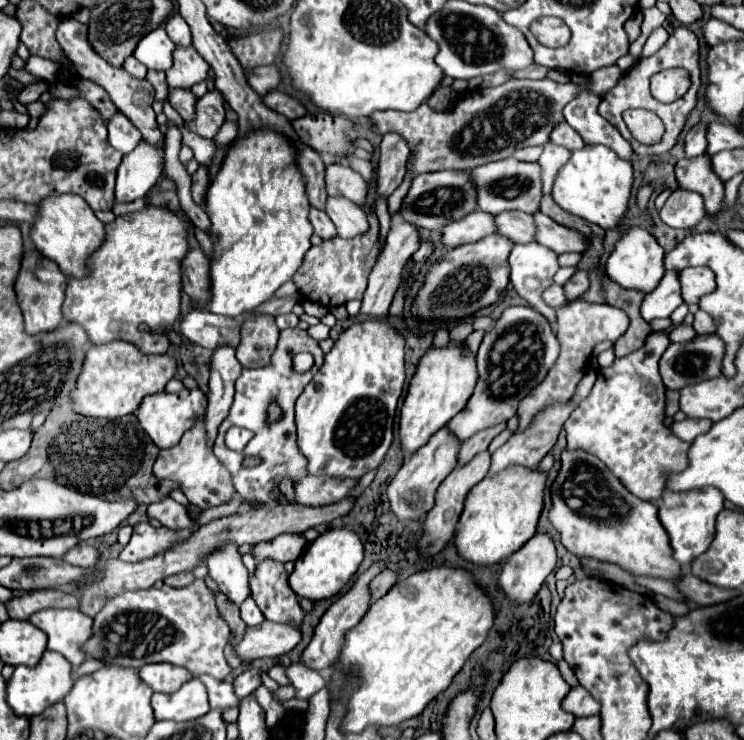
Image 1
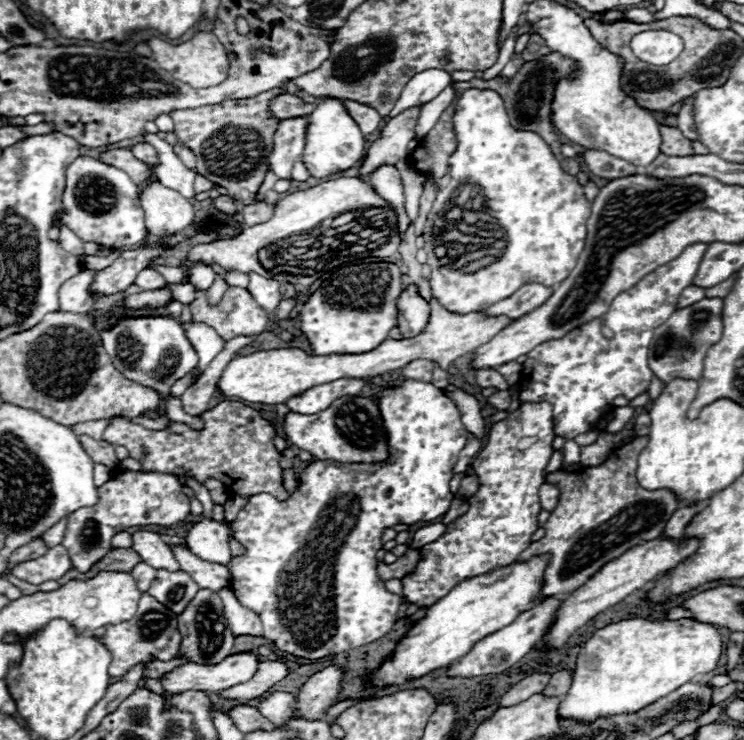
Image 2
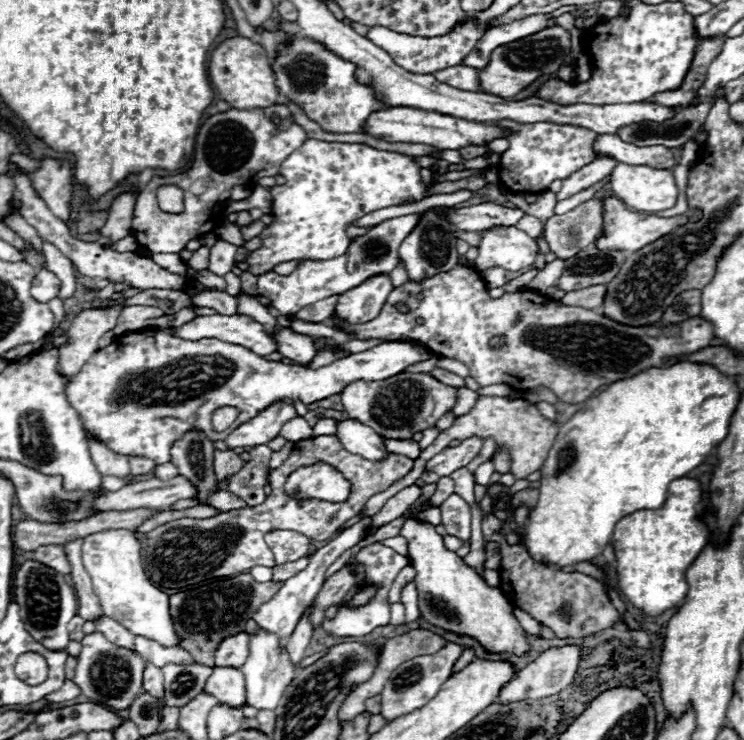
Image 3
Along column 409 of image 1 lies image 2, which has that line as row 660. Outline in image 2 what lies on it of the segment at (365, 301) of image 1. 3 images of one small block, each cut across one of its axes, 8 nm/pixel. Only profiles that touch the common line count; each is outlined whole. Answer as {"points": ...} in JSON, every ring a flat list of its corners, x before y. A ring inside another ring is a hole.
{"points":[[254,652,230,654,224,662,216,666,196,666,184,664,162,676,164,690,170,694,180,694,186,690,226,690,240,682,248,682,258,670,260,658]]}

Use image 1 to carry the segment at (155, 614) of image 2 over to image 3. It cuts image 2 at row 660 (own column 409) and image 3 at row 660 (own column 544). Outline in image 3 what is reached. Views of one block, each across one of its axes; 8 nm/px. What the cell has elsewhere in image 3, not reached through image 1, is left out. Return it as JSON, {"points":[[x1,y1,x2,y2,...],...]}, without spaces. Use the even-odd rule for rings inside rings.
{"points":[[100,632,84,636,74,676,74,682,80,686,84,696,114,710,130,708,130,704,142,690,142,674,144,674,144,660,138,654,118,648,116,644,108,642]]}

